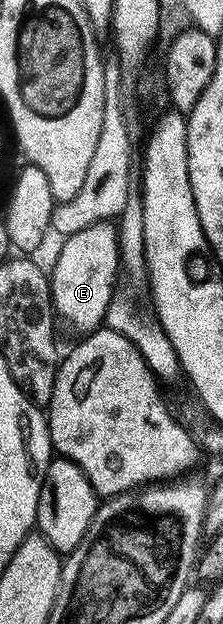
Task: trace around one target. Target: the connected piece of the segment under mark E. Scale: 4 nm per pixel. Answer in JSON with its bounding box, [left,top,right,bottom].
[49,220,120,335]

